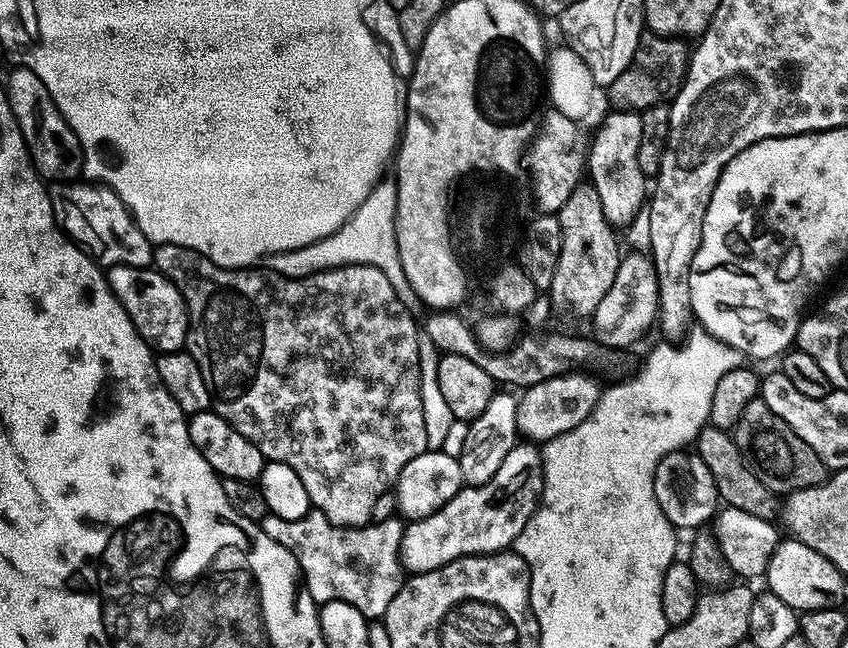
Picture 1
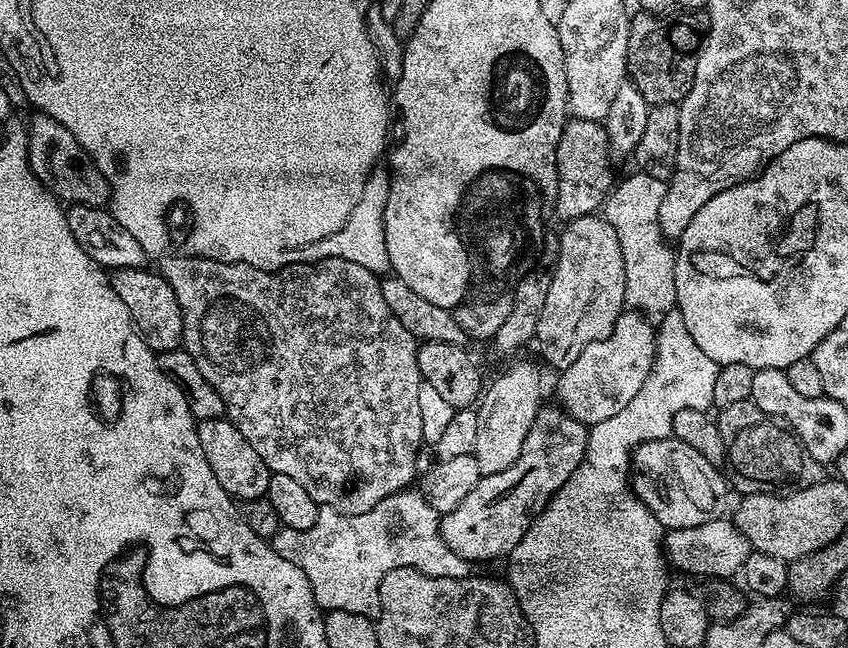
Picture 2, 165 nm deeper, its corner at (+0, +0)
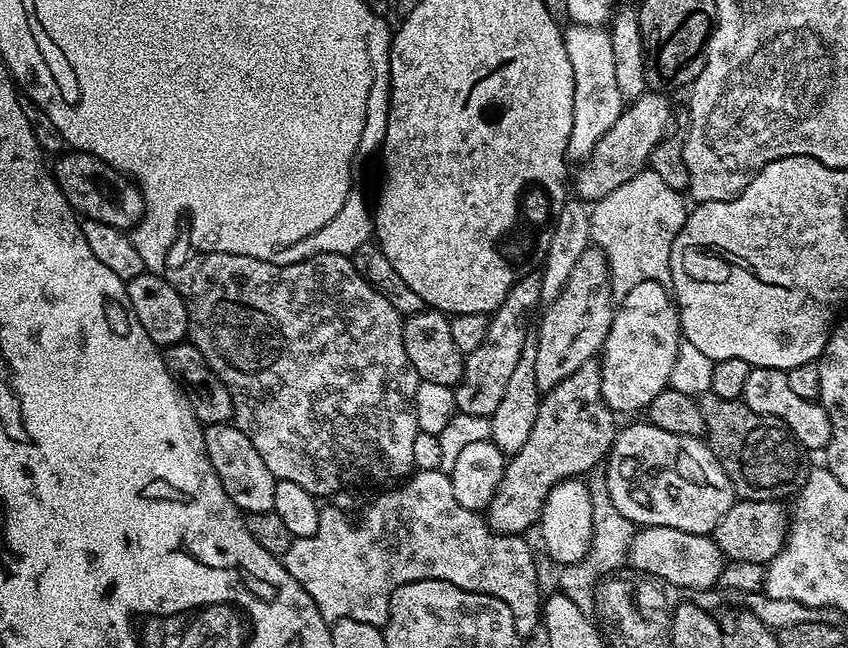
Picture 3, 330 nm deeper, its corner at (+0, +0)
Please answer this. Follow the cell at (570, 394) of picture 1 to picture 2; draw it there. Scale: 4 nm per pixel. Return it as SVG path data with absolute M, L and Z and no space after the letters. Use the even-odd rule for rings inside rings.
M635 310L621 312L611 334L598 342L590 342L574 361L574 366L559 373L556 396L559 407L578 422L589 426L614 418L642 390L656 360L656 334L653 325Z

